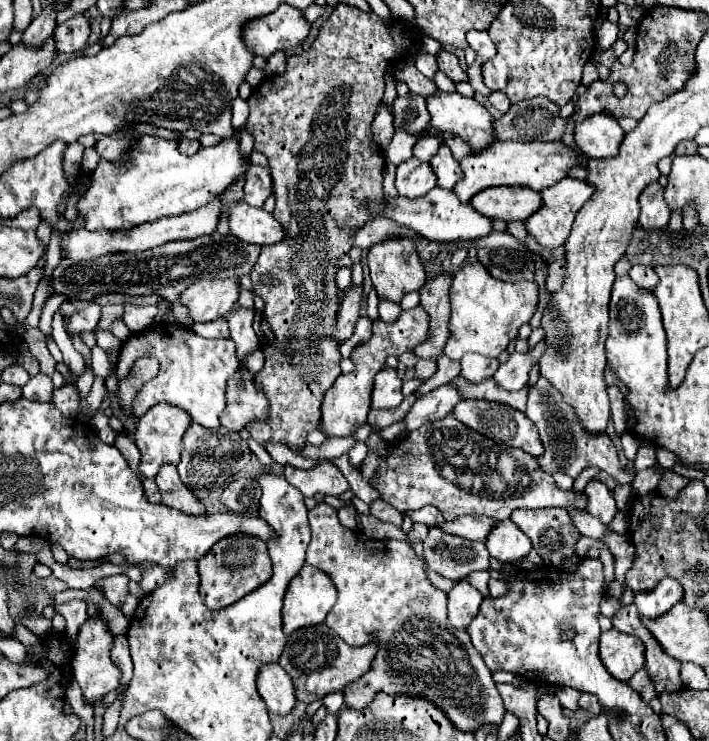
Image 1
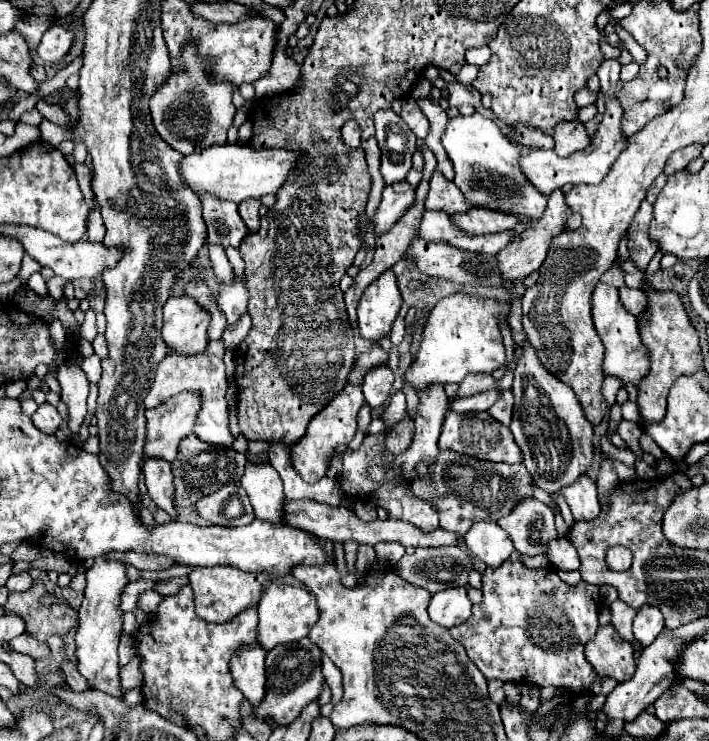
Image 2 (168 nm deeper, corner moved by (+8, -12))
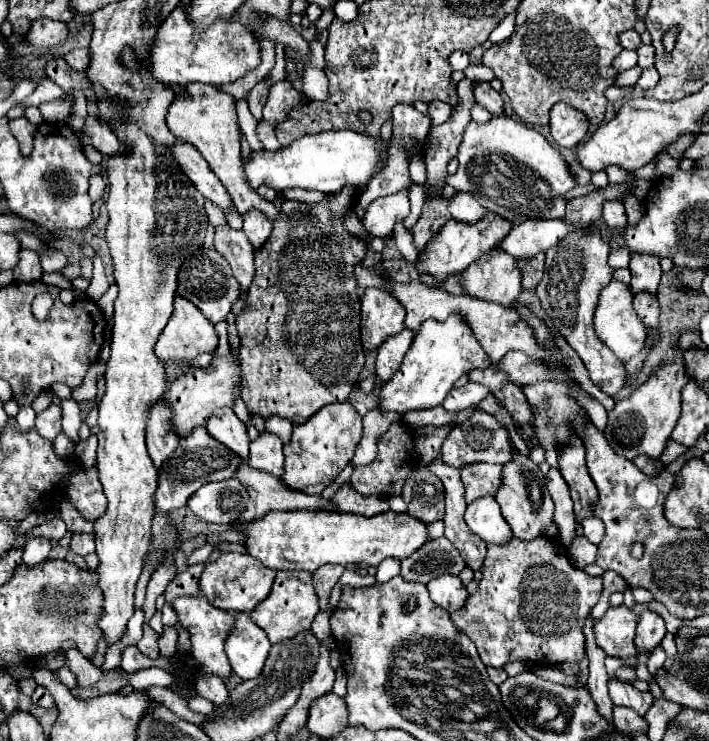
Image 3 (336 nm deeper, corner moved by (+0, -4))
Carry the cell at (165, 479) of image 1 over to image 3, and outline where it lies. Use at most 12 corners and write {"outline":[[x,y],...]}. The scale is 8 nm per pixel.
{"outline":[[156,402],[146,424],[146,444],[160,470],[174,454],[178,436],[170,408]]}

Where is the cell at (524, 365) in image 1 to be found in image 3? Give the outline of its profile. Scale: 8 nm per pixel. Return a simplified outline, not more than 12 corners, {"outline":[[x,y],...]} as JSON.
{"outline":[[468,382],[452,390],[442,406],[462,412],[480,404],[490,390],[484,384]]}

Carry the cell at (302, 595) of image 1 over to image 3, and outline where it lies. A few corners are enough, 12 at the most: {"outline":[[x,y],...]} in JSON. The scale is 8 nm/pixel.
{"outline":[[278,572],[250,618],[268,640],[310,630],[312,574]]}

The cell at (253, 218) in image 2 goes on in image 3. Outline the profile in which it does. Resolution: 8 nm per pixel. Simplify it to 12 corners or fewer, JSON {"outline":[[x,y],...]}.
{"outline":[[264,212],[244,214],[244,234],[260,248],[272,232]]}

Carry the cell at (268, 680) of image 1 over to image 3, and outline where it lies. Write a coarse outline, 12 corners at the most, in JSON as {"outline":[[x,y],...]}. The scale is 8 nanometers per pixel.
{"outline":[[246,612],[226,640],[232,670],[258,678],[270,640]]}

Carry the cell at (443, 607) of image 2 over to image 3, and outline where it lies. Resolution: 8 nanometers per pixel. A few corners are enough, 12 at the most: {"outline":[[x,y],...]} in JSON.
{"outline":[[438,576],[428,584],[432,600],[458,612],[468,590],[458,576]]}

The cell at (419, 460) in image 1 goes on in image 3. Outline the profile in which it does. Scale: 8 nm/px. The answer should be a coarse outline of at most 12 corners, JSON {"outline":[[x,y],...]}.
{"outline":[[466,464],[460,478],[466,502],[496,496],[502,486],[500,464]]}

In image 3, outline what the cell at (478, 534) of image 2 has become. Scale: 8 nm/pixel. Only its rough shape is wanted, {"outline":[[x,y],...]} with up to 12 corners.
{"outline":[[494,498],[468,506],[466,524],[486,544],[504,546],[512,530]]}

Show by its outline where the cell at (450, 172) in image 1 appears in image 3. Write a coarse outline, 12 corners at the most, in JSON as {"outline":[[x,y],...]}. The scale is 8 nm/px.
{"outline":[[454,192],[448,212],[454,220],[474,224],[486,210],[470,192]]}

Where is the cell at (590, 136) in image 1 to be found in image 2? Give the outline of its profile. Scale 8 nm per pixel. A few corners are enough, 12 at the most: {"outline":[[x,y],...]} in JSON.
{"outline":[[582,122],[554,126],[554,152],[570,156],[590,144]]}

